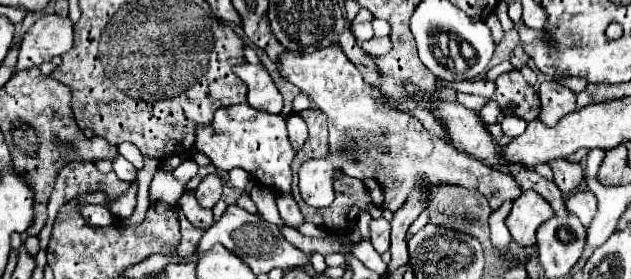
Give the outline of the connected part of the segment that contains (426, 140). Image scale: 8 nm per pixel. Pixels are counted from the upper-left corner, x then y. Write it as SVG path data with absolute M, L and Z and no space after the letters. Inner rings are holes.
M328 46L314 54L284 52L280 56L278 72L298 86L328 116L328 158L306 160L298 172L300 194L308 206L326 208L332 204L332 184L338 174L366 182L372 204L392 212L402 208L410 192L420 186L434 190L440 184L456 184L466 190L476 190L486 196L494 210L500 208L502 202L520 196L520 186L510 174L490 168L462 150L456 150L450 142L428 132L424 124L408 112L384 104L380 94L366 86L358 68L338 46Z

